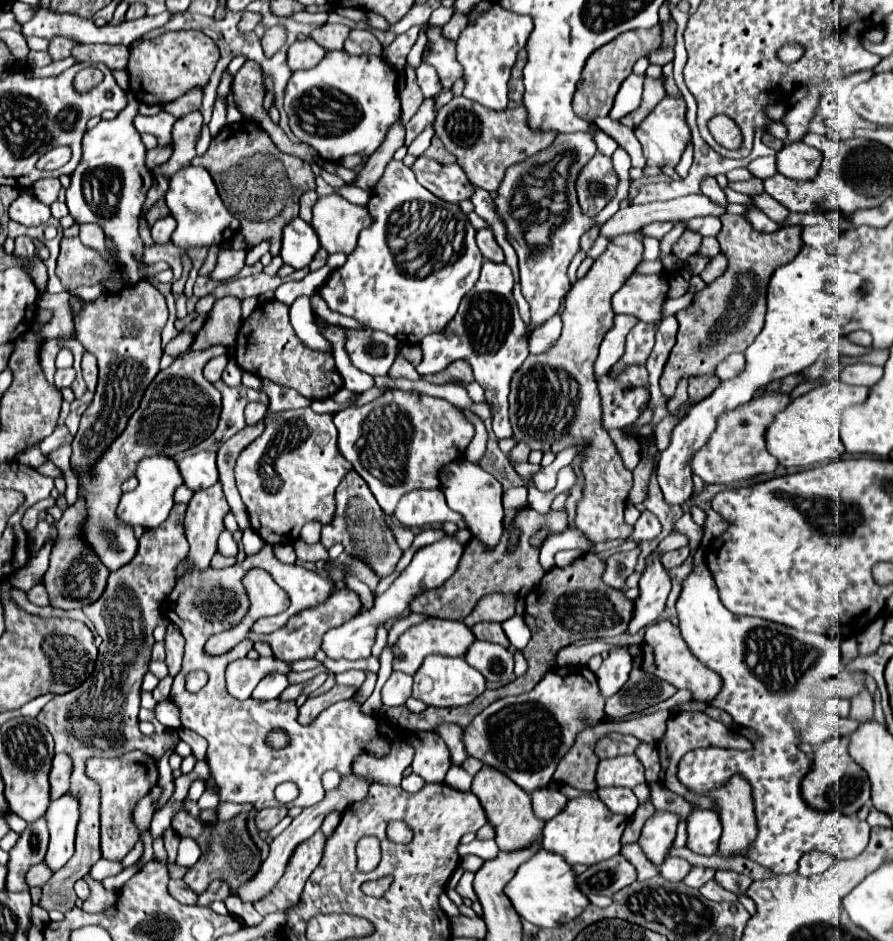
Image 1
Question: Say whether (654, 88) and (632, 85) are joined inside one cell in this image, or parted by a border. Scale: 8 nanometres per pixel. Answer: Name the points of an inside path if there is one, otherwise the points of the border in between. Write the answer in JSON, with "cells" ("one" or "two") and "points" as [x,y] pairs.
{"cells":"two","points":[[621,121],[623,118],[625,118],[626,115],[632,114],[635,110],[638,110],[642,106],[642,97],[646,77]]}

